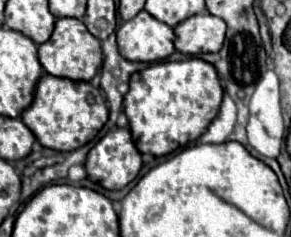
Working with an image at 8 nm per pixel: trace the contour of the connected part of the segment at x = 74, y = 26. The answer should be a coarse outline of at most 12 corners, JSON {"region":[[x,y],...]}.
{"region":[[60,18],[40,44],[42,68],[90,82],[102,66],[100,40],[82,20]]}

